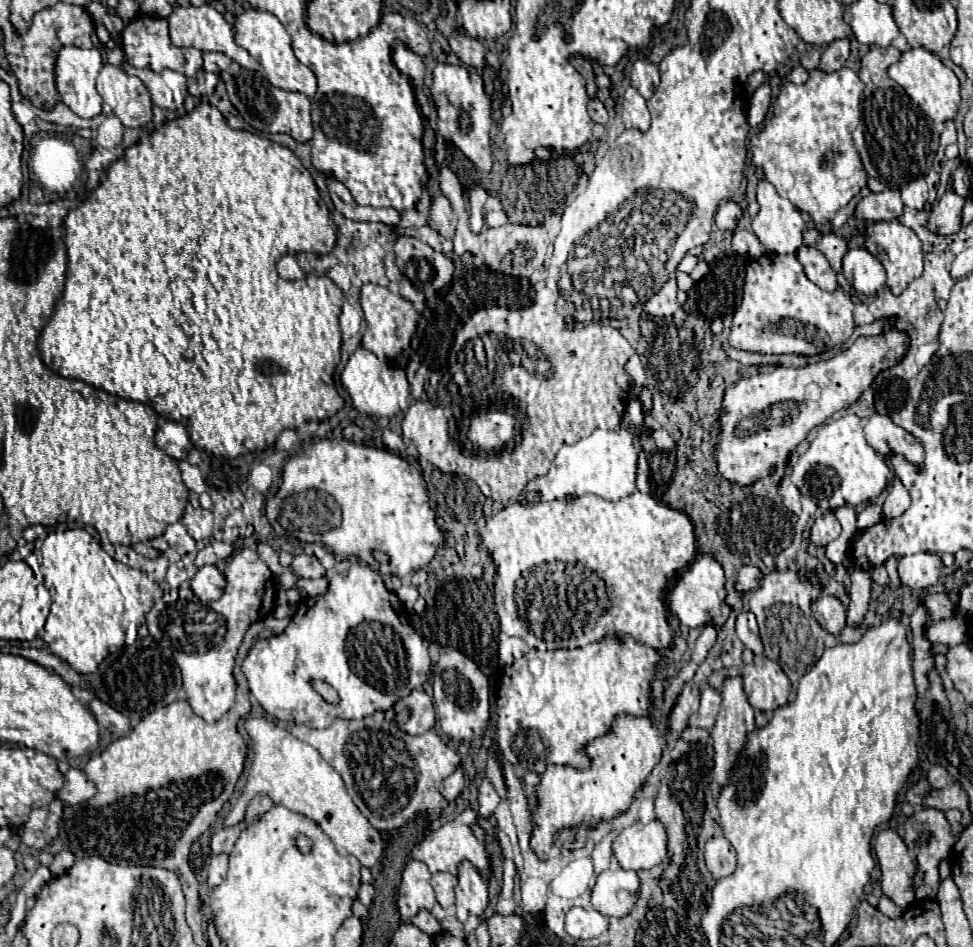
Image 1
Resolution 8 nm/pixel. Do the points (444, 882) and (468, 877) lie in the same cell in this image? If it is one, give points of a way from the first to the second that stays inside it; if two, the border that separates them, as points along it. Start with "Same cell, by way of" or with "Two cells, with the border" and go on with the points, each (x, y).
Two cells, with the border (454, 911), (456, 903), (456, 895), (454, 890), (455, 887), (458, 885), (458, 876)

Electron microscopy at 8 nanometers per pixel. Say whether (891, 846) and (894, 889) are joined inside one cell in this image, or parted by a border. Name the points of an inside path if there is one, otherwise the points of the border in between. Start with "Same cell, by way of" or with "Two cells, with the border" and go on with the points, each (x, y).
Same cell, by way of (897, 867)

